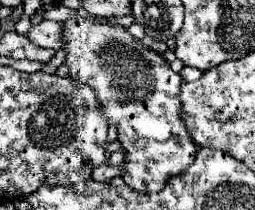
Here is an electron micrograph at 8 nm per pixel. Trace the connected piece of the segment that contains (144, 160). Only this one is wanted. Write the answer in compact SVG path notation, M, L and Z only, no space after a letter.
M81 16L71 18L63 24L63 38L65 38L65 50L67 60L65 64L71 68L71 78L81 86L91 86L97 92L97 100L103 104L103 114L107 120L117 124L119 130L119 142L125 148L127 162L123 166L123 180L129 188L139 192L159 192L165 180L171 176L183 172L189 164L195 160L195 144L179 118L181 100L179 100L179 88L183 78L175 74L167 60L163 60L157 52L147 50L139 40L135 40L125 28L121 26L107 26L107 24L95 24Z

